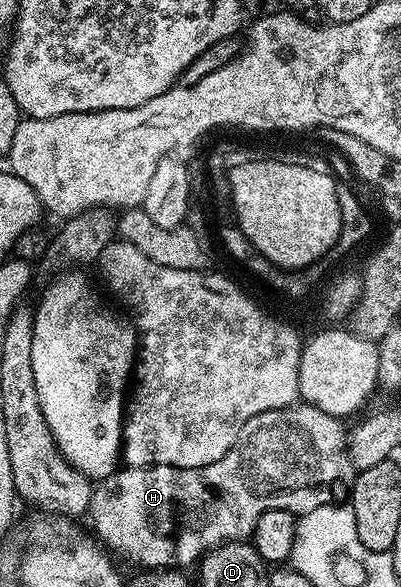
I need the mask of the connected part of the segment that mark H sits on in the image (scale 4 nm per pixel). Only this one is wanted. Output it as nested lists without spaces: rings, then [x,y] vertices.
[[[297,403],[287,405],[285,409],[254,415],[254,419],[242,427],[234,447],[230,447],[218,463],[189,469],[169,465],[147,465],[145,469],[117,468],[92,491],[88,513],[96,528],[95,536],[113,554],[121,553],[134,564],[145,565],[145,570],[179,570],[184,567],[180,565],[195,566],[205,553],[219,545],[240,543],[251,538],[258,519],[262,519],[266,511],[281,509],[303,515],[323,505],[343,502],[349,496],[358,472],[348,458],[350,437],[344,425],[341,418],[326,415],[326,411],[318,407]]]

